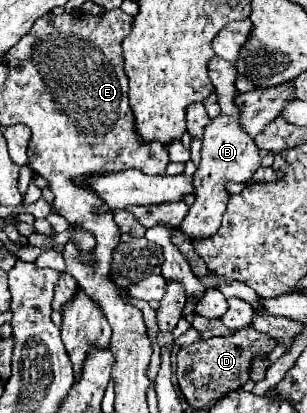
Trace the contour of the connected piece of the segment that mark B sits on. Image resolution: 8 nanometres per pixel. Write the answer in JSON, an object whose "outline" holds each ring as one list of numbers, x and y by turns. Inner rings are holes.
{"outline":[[214,56,208,64,208,76,214,84,216,96,218,96,218,104,222,108,222,114,216,120,210,120,204,136,202,136,202,162,194,174,194,204,190,206,186,218,182,220,182,232,188,238,206,238,206,236,214,236,220,228,222,222,222,214,226,210,226,198,228,198,228,190,226,190,226,180,250,180,254,176,254,172,260,168,260,152,252,140,252,136,242,128,240,124,240,108,234,104,238,92,236,92,236,68,232,62,222,60,218,56]]}

